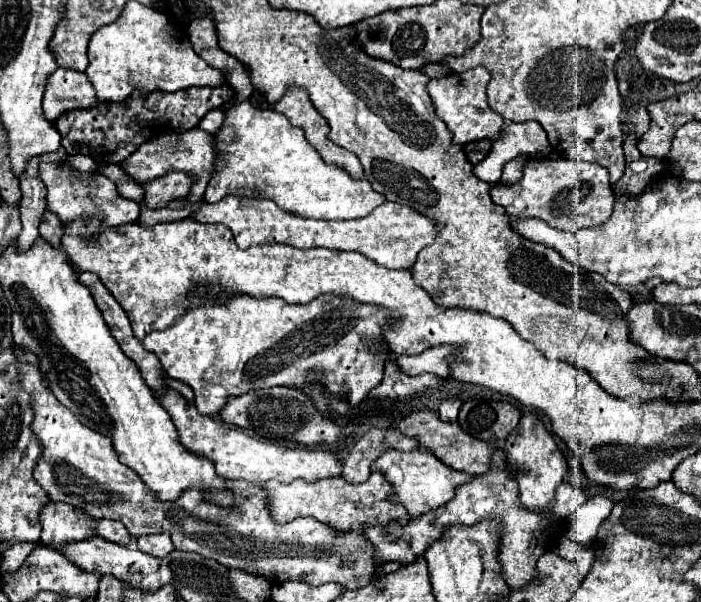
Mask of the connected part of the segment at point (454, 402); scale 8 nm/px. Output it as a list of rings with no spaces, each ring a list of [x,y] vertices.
[[[444,399],[444,401],[440,403],[440,409],[438,409],[440,419],[442,419],[442,421],[456,421],[460,405],[462,405],[460,399]]]

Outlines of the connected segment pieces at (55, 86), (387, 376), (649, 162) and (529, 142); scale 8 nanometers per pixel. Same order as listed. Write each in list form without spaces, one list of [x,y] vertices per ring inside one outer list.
[[[58,69],[50,75],[44,93],[44,117],[54,123],[68,109],[86,109],[98,105],[90,79],[72,69]]]
[[[390,355],[386,361],[386,369],[384,369],[384,379],[382,383],[370,391],[370,399],[400,399],[400,397],[408,397],[414,393],[422,393],[428,387],[438,387],[438,385],[446,385],[446,381],[432,377],[428,373],[424,375],[416,375],[410,377],[406,373],[402,373],[394,361],[394,357]]]
[[[626,137],[624,143],[624,155],[626,155],[626,173],[622,175],[622,179],[614,185],[614,195],[616,197],[634,197],[638,193],[642,193],[642,189],[646,189],[646,185],[650,185],[650,179],[656,177],[664,167],[660,159],[654,157],[646,157],[642,155],[636,145],[634,145],[634,137]]]
[[[538,121],[508,123],[502,129],[500,141],[494,141],[490,155],[474,167],[474,175],[480,181],[494,185],[494,181],[500,181],[506,161],[512,161],[514,157],[520,155],[542,157],[548,151],[550,151],[548,137],[542,125],[538,125]]]

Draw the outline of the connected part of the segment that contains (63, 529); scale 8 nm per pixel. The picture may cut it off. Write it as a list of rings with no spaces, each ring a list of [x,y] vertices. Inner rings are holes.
[[[48,503],[40,513],[40,521],[42,521],[40,541],[56,549],[66,543],[82,541],[96,535],[92,527],[96,521],[72,505]]]

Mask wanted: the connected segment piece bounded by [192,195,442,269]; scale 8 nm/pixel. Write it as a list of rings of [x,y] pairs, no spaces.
[[[228,195],[218,203],[202,205],[194,215],[194,221],[200,223],[222,223],[226,225],[236,239],[236,245],[246,249],[258,243],[286,243],[298,249],[326,247],[338,251],[356,251],[366,255],[368,259],[384,265],[388,269],[412,269],[416,257],[422,247],[430,245],[440,233],[442,225],[434,219],[426,219],[426,215],[410,209],[408,205],[398,205],[384,201],[376,207],[368,217],[352,219],[352,221],[324,221],[324,219],[304,219],[296,213],[286,213],[278,209],[270,199],[250,199]]]

